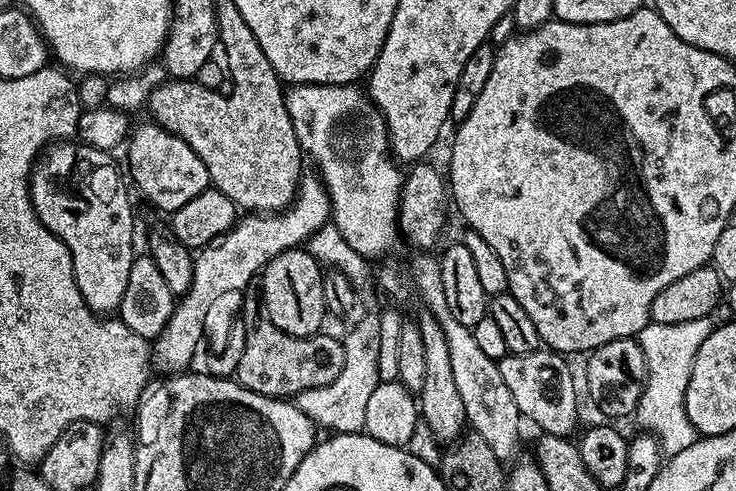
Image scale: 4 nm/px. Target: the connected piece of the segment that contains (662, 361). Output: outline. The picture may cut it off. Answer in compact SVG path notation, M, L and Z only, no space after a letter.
M703 316L690 322L670 322L669 324L649 322L640 331L638 339L644 355L644 389L634 413L634 420L637 420L644 427L641 429L645 433L656 437L665 457L682 454L682 450L686 450L686 446L690 446L698 438L696 428L686 414L686 386L690 386L690 370L694 370L694 354L698 354L698 346L702 346L702 342L706 342L713 327L713 321L709 317Z

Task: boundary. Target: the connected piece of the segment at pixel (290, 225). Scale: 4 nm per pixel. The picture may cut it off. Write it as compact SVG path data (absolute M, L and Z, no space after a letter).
M301 175L300 187L296 189L296 198L287 208L279 212L269 212L267 214L244 214L236 221L236 225L224 236L210 241L205 248L199 249L194 256L194 278L190 282L190 290L176 300L176 308L170 314L170 322L162 330L162 334L157 336L151 345L152 359L155 367L161 368L164 374L179 374L189 367L188 364L196 356L196 347L200 340L205 339L204 323L206 322L206 312L210 308L210 302L214 298L221 297L228 290L238 290L243 293L248 283L255 281L263 273L265 266L277 256L291 248L301 247L322 225L329 223L332 215L332 203L328 200L328 191L324 189L324 182L319 175Z

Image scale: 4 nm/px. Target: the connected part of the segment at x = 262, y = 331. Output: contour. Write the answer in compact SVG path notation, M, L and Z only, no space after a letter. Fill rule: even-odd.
M256 294L243 297L242 312L246 330L245 350L234 379L246 390L254 390L254 394L263 396L295 398L300 392L334 382L334 378L342 374L344 345L337 337L335 340L325 334L291 336L278 330L278 326L262 314L262 300Z

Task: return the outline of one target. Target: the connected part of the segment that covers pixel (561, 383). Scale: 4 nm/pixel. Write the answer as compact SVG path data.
M541 350L522 354L521 356L507 355L498 361L502 370L502 379L506 381L506 386L518 406L521 417L532 424L537 424L541 433L549 436L567 436L573 435L572 431L576 428L576 388L578 392L578 380L572 377L572 368L567 364L565 357L559 352L551 350Z

